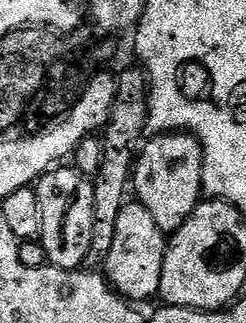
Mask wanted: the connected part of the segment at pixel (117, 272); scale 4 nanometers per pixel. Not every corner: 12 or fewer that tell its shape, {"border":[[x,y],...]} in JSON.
{"border":[[125,202],[102,264],[133,304],[156,299],[166,232]]}

